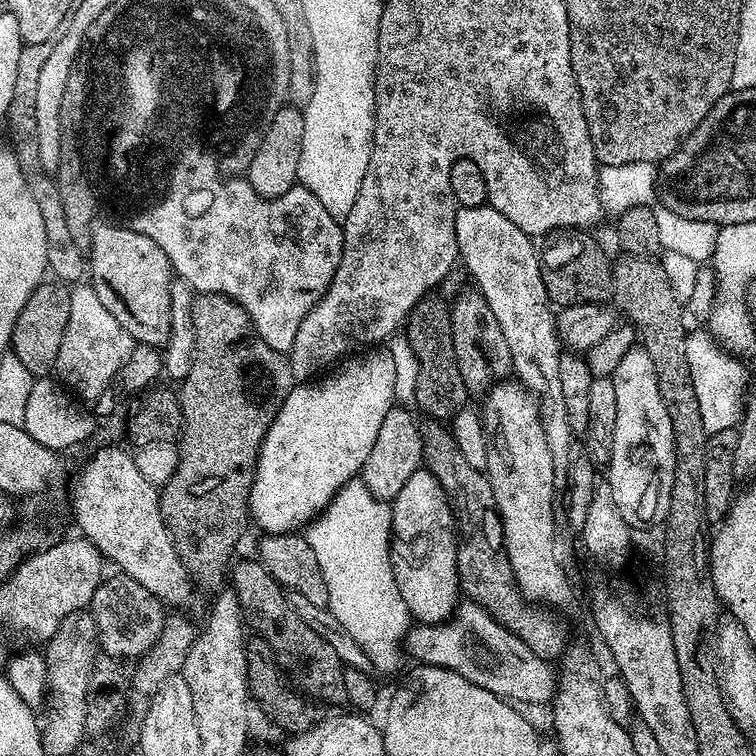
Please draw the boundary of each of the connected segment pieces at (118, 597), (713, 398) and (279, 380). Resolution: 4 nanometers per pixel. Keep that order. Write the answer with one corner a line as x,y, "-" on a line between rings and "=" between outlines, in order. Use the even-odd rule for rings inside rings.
123,574
104,578
94,592
90,611
100,630
102,648
107,655
117,658
145,656
158,642
166,619
165,605
146,586
=
692,331
684,340
684,357
690,371
691,385
702,417
703,428
709,435
735,427
742,416
744,397
742,392
746,384
745,366
738,358
726,352
709,331
=
202,292
193,299
192,339
194,341
192,345
192,365
186,374
186,378
179,381
178,384
180,419
182,421
182,431
178,436
178,447
180,450
178,470
174,470
170,482
166,482
159,489
160,509
162,510
162,518
168,527
170,538
174,542
174,550
178,550
178,558
182,562
182,566
186,566
186,570
191,574
193,581
195,581
199,587
201,584
204,588
220,590
225,587
226,573
229,571
230,561
233,559
232,547
243,538
244,527
250,524
248,495
252,489
252,483
256,480
256,463
258,462
260,447
266,438
266,430
274,422
274,418
278,414
282,402
288,397
290,390
294,386
294,377
292,368
288,364
287,355
278,350
274,350
270,346
266,346
266,342
262,342
262,338
256,333
256,327
252,325
252,319
246,314
246,310
242,310
242,306
238,306
238,302
234,302
229,296

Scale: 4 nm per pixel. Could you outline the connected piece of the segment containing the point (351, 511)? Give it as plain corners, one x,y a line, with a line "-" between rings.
353,478
347,484
342,485
336,492
336,497
328,504
327,508
307,525
306,535
310,542
310,550
314,550
314,558
318,558
318,566
322,578
326,582
326,590
328,591
328,609
334,614
334,618
338,618
338,622
342,622
343,628
350,634
350,638
354,638
354,642
358,642
358,646
362,646
362,650
368,652
368,657
372,662
372,667
377,673
380,672
396,672
400,668
400,652
396,647
401,647
402,641
408,635
410,627
410,617
408,615
408,607
406,602
402,602
402,594
398,594
398,586
394,582
394,570
392,569
392,524
385,522
378,527
378,516
387,517
390,512
389,501
376,500
374,494
370,494
370,490
366,490
363,479

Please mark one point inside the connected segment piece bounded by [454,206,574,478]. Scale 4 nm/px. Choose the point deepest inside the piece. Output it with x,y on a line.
505,266

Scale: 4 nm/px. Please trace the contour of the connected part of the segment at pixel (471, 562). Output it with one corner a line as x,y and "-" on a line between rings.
428,422
428,425
425,423
422,433
424,435
424,464
428,471
434,474
434,478
438,478
448,504
452,508
452,516
456,520
456,565
461,593
473,603
484,607
499,624
506,626
506,630
510,630
510,634
518,634
518,638
522,638
522,642
526,642
526,646
530,646
538,658
552,662
563,657
569,647
570,639
568,640
568,632
564,629
563,622
556,617
559,615
547,606
531,603
521,594
519,586
516,585
514,570
510,566
510,558
504,549
504,531
498,514
498,506
494,502
494,490
490,490
487,475
481,469
470,466
466,458
462,458
462,450
458,450
451,431
443,423

